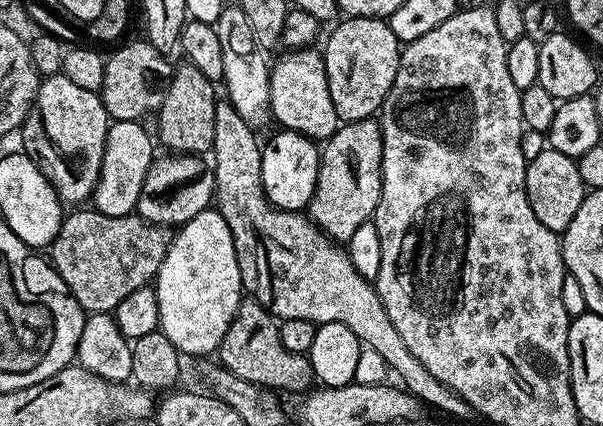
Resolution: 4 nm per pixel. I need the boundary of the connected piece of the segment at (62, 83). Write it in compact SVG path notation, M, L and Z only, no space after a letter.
M62 73L47 76L36 90L36 102L22 128L23 150L50 181L61 204L84 205L95 196L109 126L110 116L99 94L81 89Z

